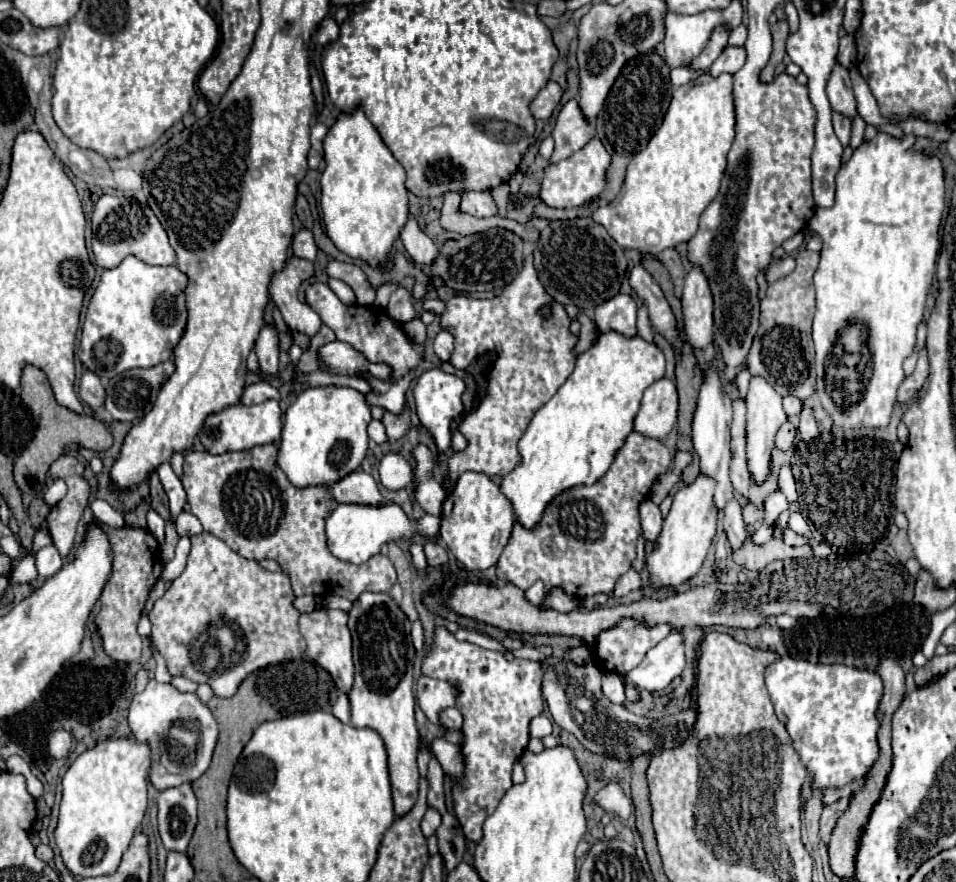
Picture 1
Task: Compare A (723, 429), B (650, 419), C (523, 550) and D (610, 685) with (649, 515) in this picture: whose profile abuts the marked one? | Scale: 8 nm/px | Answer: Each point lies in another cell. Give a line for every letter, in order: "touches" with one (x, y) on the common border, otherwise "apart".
A: apart
B: apart
C: touches (639, 515)
D: apart

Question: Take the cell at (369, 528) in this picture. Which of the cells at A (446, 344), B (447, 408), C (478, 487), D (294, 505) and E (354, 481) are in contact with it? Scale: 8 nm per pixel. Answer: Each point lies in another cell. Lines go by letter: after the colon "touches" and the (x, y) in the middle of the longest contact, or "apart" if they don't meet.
A: apart
B: apart
C: touches (439, 525)
D: touches (333, 554)
E: touches (361, 504)

